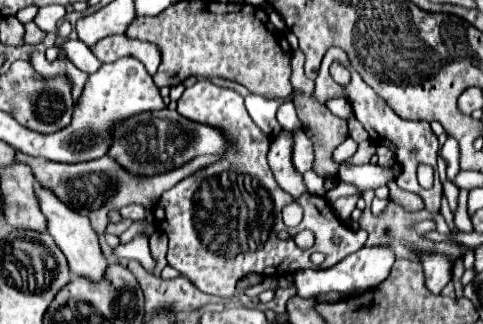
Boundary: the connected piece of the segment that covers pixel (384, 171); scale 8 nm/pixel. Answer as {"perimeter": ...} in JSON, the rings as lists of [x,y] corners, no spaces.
{"perimeter":[[[340,164],[338,178],[342,182],[350,182],[350,184],[358,186],[364,192],[366,188],[386,186],[388,180],[392,178],[392,168],[382,168],[382,166],[376,166],[376,164],[366,164],[366,166]]]}

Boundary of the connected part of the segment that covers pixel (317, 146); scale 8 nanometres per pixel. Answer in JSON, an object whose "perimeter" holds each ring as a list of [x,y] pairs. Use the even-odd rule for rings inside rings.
{"perimeter":[[[297,49],[292,52],[292,57],[294,58],[291,59],[292,73],[290,80],[293,89],[300,90],[300,94],[298,94],[296,100],[294,100],[296,112],[298,112],[298,118],[300,118],[302,126],[304,126],[304,132],[308,134],[308,138],[310,138],[312,144],[314,144],[314,152],[316,152],[314,172],[316,172],[318,176],[322,176],[322,178],[328,178],[328,176],[334,176],[334,172],[338,172],[338,164],[332,160],[332,152],[336,150],[336,146],[340,146],[340,144],[348,138],[348,134],[350,134],[352,140],[364,142],[364,140],[368,140],[368,132],[362,128],[362,124],[358,124],[358,120],[356,120],[354,114],[350,114],[348,120],[342,120],[342,118],[334,116],[324,104],[320,104],[320,102],[312,96],[314,81],[310,80],[305,75],[303,66],[305,63],[304,53],[300,49]],[[346,122],[348,122],[348,128],[346,128]]]}

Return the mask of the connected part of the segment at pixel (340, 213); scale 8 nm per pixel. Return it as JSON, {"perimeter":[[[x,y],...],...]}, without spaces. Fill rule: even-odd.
{"perimeter":[[[350,196],[350,198],[340,198],[332,204],[336,216],[342,220],[342,222],[350,222],[350,214],[352,210],[356,208],[356,202],[358,202],[358,196]]]}

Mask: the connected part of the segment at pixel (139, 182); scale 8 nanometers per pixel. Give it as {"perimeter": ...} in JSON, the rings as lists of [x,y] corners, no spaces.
{"perimeter":[[[16,152],[16,160],[28,164],[32,168],[32,172],[34,172],[34,178],[44,188],[50,188],[72,210],[76,210],[82,216],[90,218],[92,228],[96,230],[96,234],[104,234],[106,232],[106,226],[110,224],[108,212],[120,210],[126,204],[140,204],[140,206],[150,208],[150,206],[154,206],[158,202],[162,192],[170,190],[182,178],[198,172],[200,168],[216,162],[218,158],[220,156],[198,156],[198,158],[190,160],[188,164],[180,166],[178,170],[174,168],[174,170],[158,174],[158,176],[134,176],[134,174],[128,174],[110,156],[104,156],[104,158],[98,158],[98,160],[92,160],[92,162],[82,162],[82,164],[58,164],[58,162],[50,162],[50,160],[42,160],[42,158],[32,158],[32,156],[24,156],[22,152]]]}

